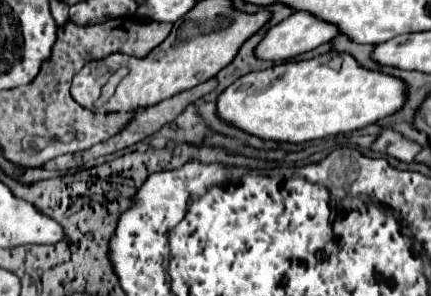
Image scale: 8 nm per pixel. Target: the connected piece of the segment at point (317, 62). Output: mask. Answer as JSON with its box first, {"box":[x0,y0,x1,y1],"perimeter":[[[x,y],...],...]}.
{"box":[217,51,409,143],"perimeter":[[[329,51],[329,53],[313,57],[313,59],[285,61],[285,63],[273,65],[265,71],[257,71],[257,73],[239,77],[233,85],[229,85],[219,95],[217,111],[229,123],[233,123],[233,125],[241,127],[243,131],[253,133],[261,139],[301,143],[301,141],[321,139],[325,135],[355,131],[355,129],[367,127],[371,123],[377,123],[379,119],[397,113],[405,105],[407,91],[409,91],[409,85],[403,79],[393,77],[383,71],[377,71],[377,69],[367,69],[349,53]]]}

